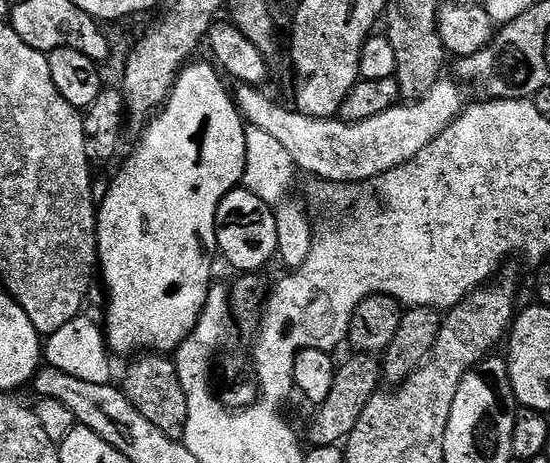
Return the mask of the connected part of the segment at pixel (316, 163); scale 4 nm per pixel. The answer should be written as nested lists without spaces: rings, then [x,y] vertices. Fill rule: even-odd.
[[[440,80],[425,97],[415,102],[397,104],[381,112],[381,116],[369,116],[369,120],[360,122],[340,122],[338,117],[314,118],[294,108],[286,110],[266,94],[266,89],[257,86],[240,85],[233,97],[244,123],[261,128],[261,132],[279,141],[302,173],[304,170],[312,174],[312,179],[324,182],[368,182],[370,178],[380,178],[385,172],[413,160],[421,148],[429,145],[458,114],[463,113],[464,91],[458,81],[447,81]]]

